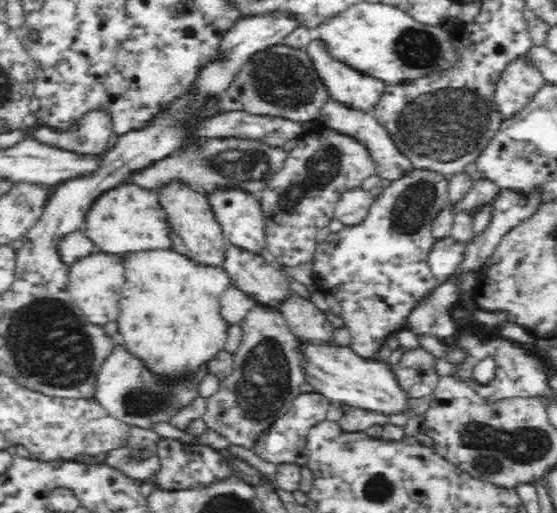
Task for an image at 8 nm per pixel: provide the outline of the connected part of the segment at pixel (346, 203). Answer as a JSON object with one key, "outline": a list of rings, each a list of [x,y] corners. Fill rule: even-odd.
{"outline":[[[350,189],[344,192],[335,206],[335,217],[343,222],[345,226],[356,226],[360,224],[369,213],[371,204],[375,201],[367,190]]]}

